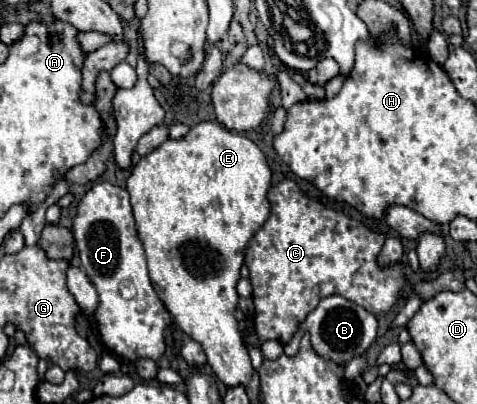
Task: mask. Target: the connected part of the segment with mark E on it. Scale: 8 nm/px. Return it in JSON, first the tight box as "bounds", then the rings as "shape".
{"bounds":[127,121,271,385],"shape":[[[215,121],[195,125],[179,141],[167,139],[161,147],[133,165],[127,179],[127,191],[131,195],[131,207],[145,249],[151,283],[167,311],[173,315],[177,327],[201,343],[207,363],[225,385],[247,385],[253,373],[243,335],[233,315],[239,299],[235,287],[245,249],[251,237],[261,229],[261,223],[269,217],[269,185],[271,171],[263,151],[245,135],[229,131]]]}

